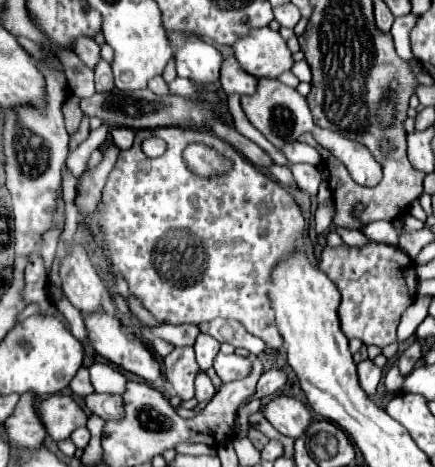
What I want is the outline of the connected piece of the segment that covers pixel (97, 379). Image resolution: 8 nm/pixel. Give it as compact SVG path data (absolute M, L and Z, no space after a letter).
M94 363L90 367L90 379L96 393L122 395L126 391L126 377L108 363Z

